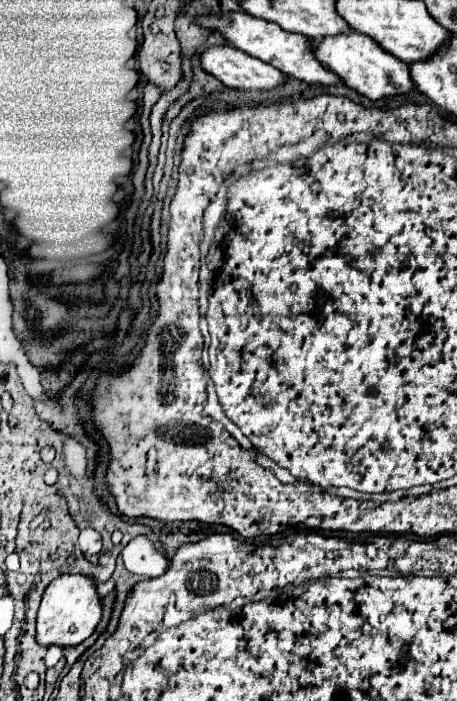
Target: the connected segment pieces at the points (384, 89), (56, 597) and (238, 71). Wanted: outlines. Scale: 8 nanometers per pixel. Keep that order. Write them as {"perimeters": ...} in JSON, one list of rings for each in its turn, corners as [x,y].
{"perimeters":[[[[351,29],[333,37],[323,37],[321,41],[315,39],[311,47],[325,69],[333,71],[349,89],[365,95],[371,101],[409,93],[415,89],[409,77],[409,65],[403,65],[403,61],[395,61],[395,57],[391,57],[389,53],[383,53],[383,49],[379,49],[379,45],[375,45],[375,41],[365,37],[363,33]]],[[[61,575],[49,583],[43,593],[43,601],[37,613],[37,635],[35,641],[43,647],[75,647],[83,643],[101,619],[101,599],[95,583],[85,575]]],[[[229,45],[205,49],[201,53],[201,67],[225,87],[241,91],[269,91],[283,85],[287,79],[279,69]]]]}

